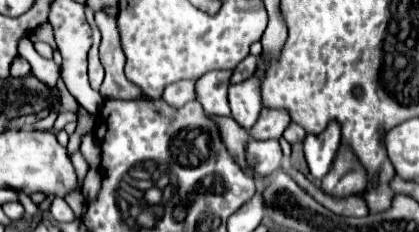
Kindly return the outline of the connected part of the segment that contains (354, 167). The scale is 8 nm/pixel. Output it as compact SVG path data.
M340 145L332 169L322 179L322 189L336 197L346 197L352 193L364 193L368 185L368 171L360 165L360 159L348 149L348 145Z

